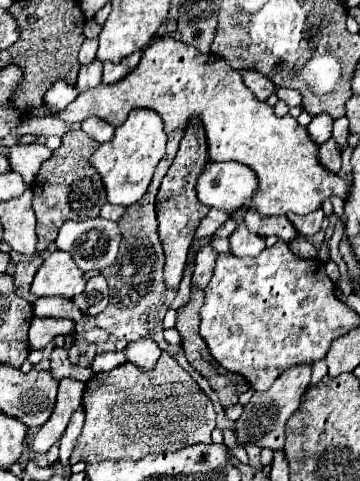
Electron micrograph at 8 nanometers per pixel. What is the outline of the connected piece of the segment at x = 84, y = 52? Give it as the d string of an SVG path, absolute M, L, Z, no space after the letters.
M92 38L92 40L84 40L82 48L80 48L80 64L88 64L96 58L96 50L98 50L98 38Z

